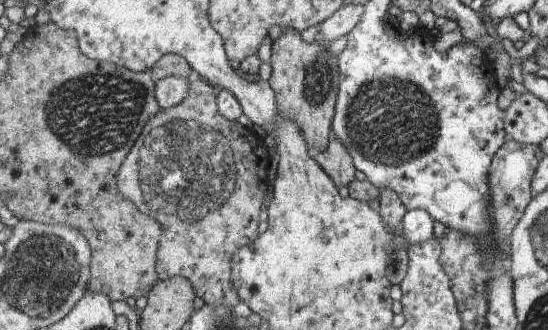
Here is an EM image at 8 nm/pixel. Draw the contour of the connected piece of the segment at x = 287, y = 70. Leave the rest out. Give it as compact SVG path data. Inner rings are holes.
M294 28L282 29L280 37L272 43L270 64L272 74L268 80L276 92L277 107L281 116L296 122L304 132L309 147L315 147L318 151L324 151L328 146L333 131L333 121L340 89L339 56L333 57L332 45L325 44L318 38L311 43L306 43L300 32Z

